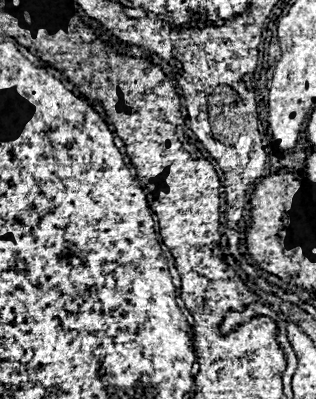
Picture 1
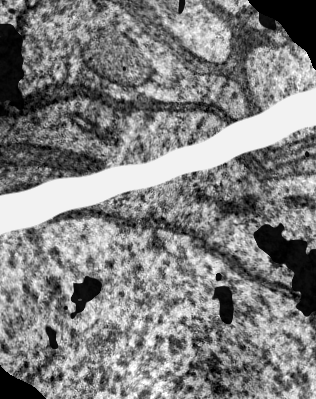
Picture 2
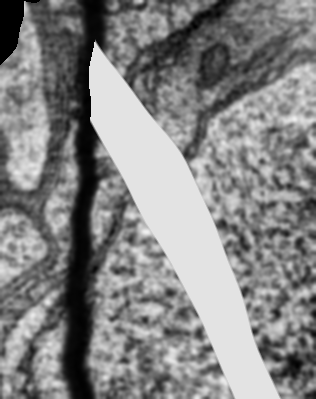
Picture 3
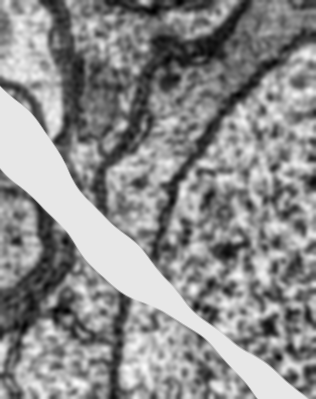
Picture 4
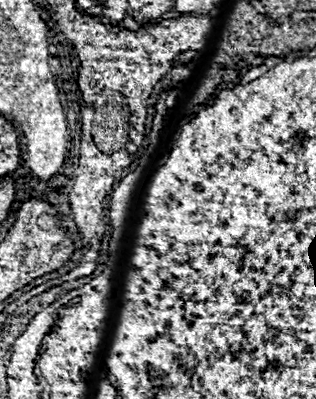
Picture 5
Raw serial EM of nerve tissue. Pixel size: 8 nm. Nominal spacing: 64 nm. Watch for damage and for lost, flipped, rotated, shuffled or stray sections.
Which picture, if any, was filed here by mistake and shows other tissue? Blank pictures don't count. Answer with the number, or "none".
none

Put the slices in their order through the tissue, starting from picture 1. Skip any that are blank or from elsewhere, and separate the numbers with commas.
1, 4, 5, 3, 2

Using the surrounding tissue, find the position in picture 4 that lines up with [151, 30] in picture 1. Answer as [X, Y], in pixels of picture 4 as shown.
[183, 24]

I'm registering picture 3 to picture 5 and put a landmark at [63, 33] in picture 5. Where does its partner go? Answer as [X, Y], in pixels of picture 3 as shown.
[67, 32]

